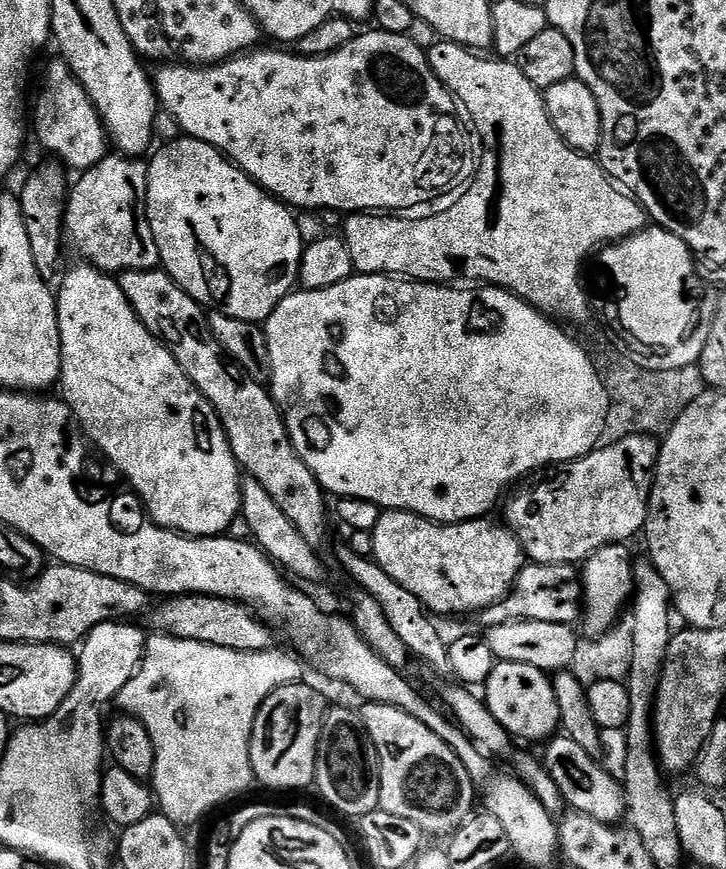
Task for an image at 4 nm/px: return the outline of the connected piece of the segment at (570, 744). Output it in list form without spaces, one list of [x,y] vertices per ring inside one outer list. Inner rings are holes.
[[[556,734],[547,741],[542,763],[544,769],[554,778],[558,784],[558,790],[564,796],[565,805],[569,809],[584,812],[590,818],[594,818],[603,824],[619,825],[625,819],[628,810],[628,799],[624,797],[624,785],[616,780],[603,768],[597,757],[592,756],[578,742],[574,742],[568,736]]]

